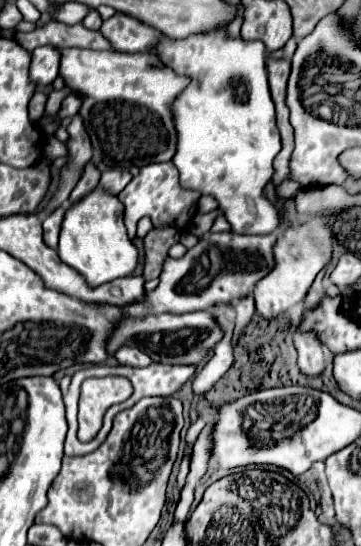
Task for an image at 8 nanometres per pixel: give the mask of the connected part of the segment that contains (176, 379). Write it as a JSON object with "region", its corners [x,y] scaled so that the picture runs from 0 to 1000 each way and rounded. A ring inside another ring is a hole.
{"region":[[[435,663],[418,667],[418,670],[402,670],[402,674],[363,674],[363,670],[247,670],[247,674],[213,678],[213,681],[202,685],[191,718],[175,725],[180,747],[186,747],[186,769],[191,769],[191,791],[186,791],[186,806],[180,806],[180,835],[224,835],[224,832],[258,828],[263,821],[280,817],[280,810],[291,810],[291,802],[296,802],[296,795],[302,795],[302,788],[307,788],[307,777],[313,777],[319,758],[330,758],[330,755],[346,751],[346,747],[363,747],[368,740],[380,740],[380,736],[385,736],[391,729],[402,729],[402,725],[474,725],[474,722],[485,722],[485,718],[507,707],[507,700],[535,689],[535,681],[540,681],[540,670],[485,670],[485,667],[435,667]],[[302,685],[307,685],[307,689],[352,689],[352,692],[363,696],[363,703],[368,703],[368,722],[363,722],[357,733],[346,733],[346,736],[324,740],[324,744],[307,744],[307,751],[296,751],[291,777],[285,777],[285,784],[274,788],[274,795],[263,799],[263,806],[230,813],[230,810],[213,806],[219,707],[224,707],[224,700],[230,700],[235,692],[247,692],[247,689],[302,689]]]}

